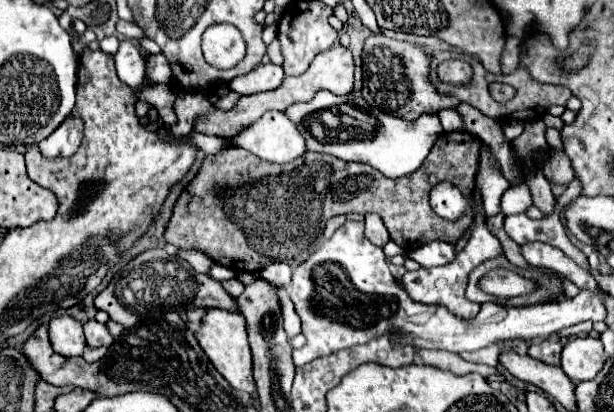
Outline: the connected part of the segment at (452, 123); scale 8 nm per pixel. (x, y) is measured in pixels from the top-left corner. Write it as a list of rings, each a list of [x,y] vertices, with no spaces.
[[[442,110],[438,112],[438,118],[442,122],[442,128],[444,132],[454,132],[454,130],[462,130],[462,118],[458,116],[456,110]]]

